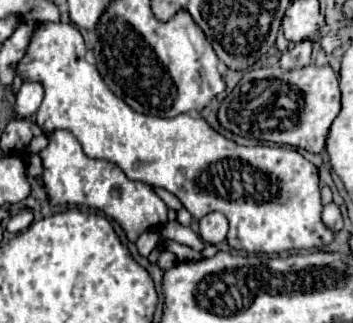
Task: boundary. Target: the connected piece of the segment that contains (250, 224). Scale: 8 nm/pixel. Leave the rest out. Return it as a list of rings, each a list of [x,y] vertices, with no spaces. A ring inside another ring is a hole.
[[[46,23],[44,27],[38,27],[38,29],[34,31],[34,39],[32,39],[32,43],[30,43],[30,47],[28,47],[26,57],[22,59],[22,63],[18,63],[16,71],[18,71],[24,79],[40,81],[40,83],[44,85],[44,101],[42,101],[38,113],[36,113],[36,125],[38,125],[40,129],[66,129],[66,131],[72,131],[72,133],[78,137],[78,141],[82,143],[84,153],[86,153],[88,157],[92,157],[92,159],[106,159],[106,161],[116,163],[116,165],[126,173],[126,177],[132,179],[132,181],[142,181],[142,183],[148,183],[148,185],[154,185],[154,187],[164,187],[166,191],[170,191],[172,195],[176,195],[176,197],[182,201],[182,205],[184,205],[184,207],[192,213],[192,217],[196,217],[196,219],[208,215],[210,211],[220,211],[220,213],[224,213],[224,215],[228,217],[228,221],[230,221],[230,231],[228,231],[228,239],[226,239],[226,241],[228,241],[228,245],[230,245],[232,249],[246,251],[246,253],[280,253],[280,251],[290,251],[290,249],[314,249],[314,247],[322,247],[322,245],[328,245],[328,243],[334,239],[334,235],[324,227],[324,223],[322,223],[322,219],[320,219],[320,215],[322,215],[322,199],[320,199],[318,169],[316,169],[310,161],[306,161],[298,151],[294,151],[294,148],[290,148],[289,146],[269,145],[267,143],[259,143],[254,146],[236,145],[234,141],[230,141],[230,139],[226,139],[224,135],[220,135],[218,131],[214,131],[214,129],[208,125],[206,119],[202,119],[202,117],[190,117],[188,113],[186,113],[186,115],[178,115],[178,119],[158,119],[158,117],[150,117],[150,115],[136,113],[134,109],[130,109],[120,97],[116,97],[116,95],[108,89],[108,85],[102,81],[98,69],[86,61],[84,39],[82,39],[80,31],[78,31],[74,25],[70,25],[70,23]],[[252,173],[266,173],[266,175],[270,175],[272,179],[278,181],[280,191],[278,191],[276,199],[272,199],[272,201],[268,201],[268,203],[262,203],[262,201],[256,201],[256,197],[252,197],[252,191],[256,191],[256,189],[252,189],[252,181],[254,181],[254,179],[252,179]]]

